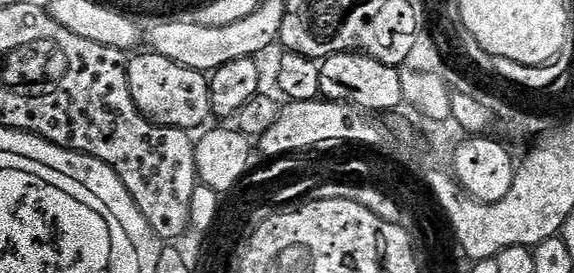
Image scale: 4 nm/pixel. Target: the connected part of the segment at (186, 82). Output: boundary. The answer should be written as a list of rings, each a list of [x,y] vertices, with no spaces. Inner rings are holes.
[[[154,50],[145,52],[145,55],[133,54],[127,60],[128,84],[134,105],[138,105],[140,112],[152,123],[163,127],[177,127],[185,133],[192,133],[195,127],[203,128],[203,123],[212,115],[209,76],[202,71],[186,69],[178,65],[178,61],[170,61],[170,57],[162,57]]]

